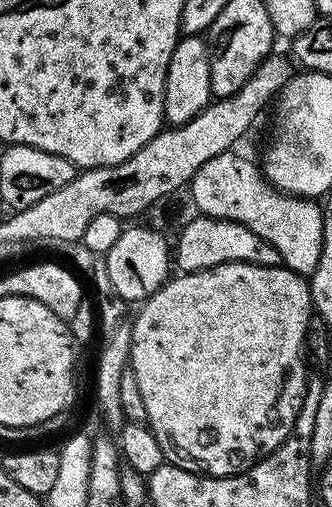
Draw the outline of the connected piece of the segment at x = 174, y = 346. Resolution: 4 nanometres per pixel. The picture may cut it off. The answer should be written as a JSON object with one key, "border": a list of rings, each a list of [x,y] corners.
{"border":[[[221,264],[215,268],[205,268],[203,272],[188,272],[167,279],[158,291],[141,301],[139,308],[142,309],[139,310],[138,317],[133,317],[132,320],[134,329],[128,368],[136,378],[136,386],[140,386],[140,395],[144,397],[146,424],[152,434],[156,434],[156,442],[160,442],[162,455],[169,463],[181,464],[184,468],[208,476],[235,476],[242,469],[249,468],[269,452],[276,450],[280,442],[284,442],[284,438],[292,430],[306,393],[308,369],[302,365],[301,352],[306,331],[310,328],[312,307],[310,286],[303,277],[297,276],[291,268],[285,266],[269,268],[255,264]]]}

